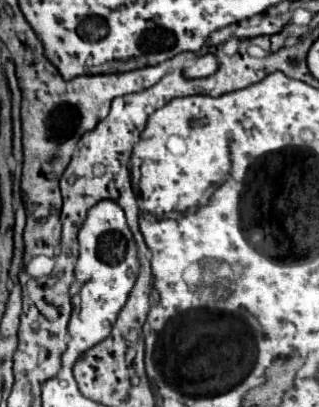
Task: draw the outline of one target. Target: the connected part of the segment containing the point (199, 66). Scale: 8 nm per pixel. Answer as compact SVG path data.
M207 53L199 57L197 61L193 61L189 67L185 67L183 75L187 75L187 79L201 79L201 77L213 75L215 71L217 71L217 57Z

